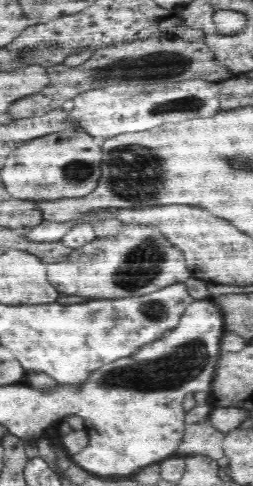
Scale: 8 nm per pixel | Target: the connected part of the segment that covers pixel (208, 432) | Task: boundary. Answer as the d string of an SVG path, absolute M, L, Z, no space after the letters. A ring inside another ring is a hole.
M208 419L185 425L185 434L174 455L206 455L210 459L222 459L225 456L223 441L226 434L212 426Z

